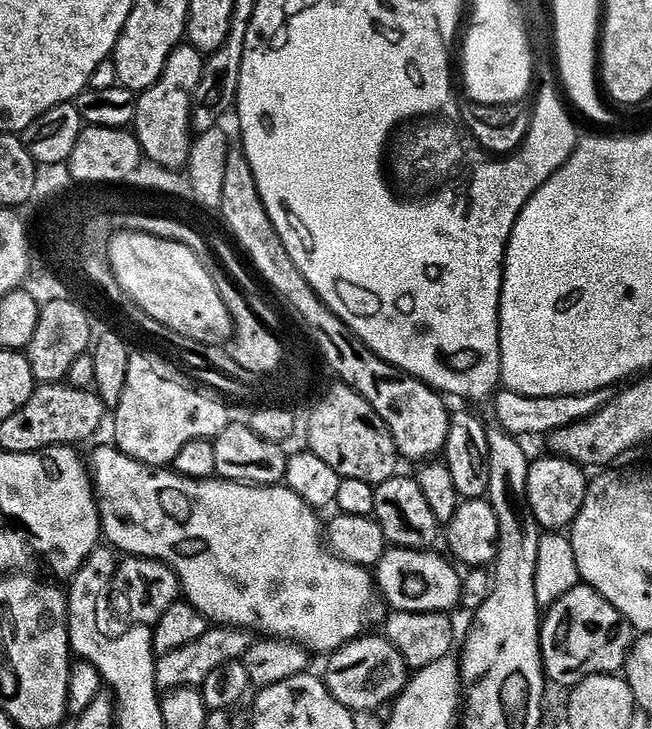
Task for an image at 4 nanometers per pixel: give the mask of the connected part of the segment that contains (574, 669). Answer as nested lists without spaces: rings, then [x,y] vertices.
[[[583,582],[575,584],[562,598],[547,605],[540,622],[540,657],[545,677],[551,683],[553,680],[575,686],[587,676],[619,673],[628,661],[633,639],[632,625],[598,590]]]

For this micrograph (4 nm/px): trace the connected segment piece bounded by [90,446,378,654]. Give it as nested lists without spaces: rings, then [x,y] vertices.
[[[115,446],[100,448],[93,454],[92,460],[90,459],[90,472],[94,477],[94,491],[100,509],[100,527],[103,539],[113,549],[119,550],[121,553],[165,561],[176,571],[183,599],[187,603],[193,604],[213,625],[242,628],[256,634],[265,632],[262,633],[265,637],[291,640],[316,654],[317,652],[331,654],[343,644],[348,644],[351,640],[359,640],[361,636],[365,635],[367,628],[364,627],[368,624],[372,603],[378,600],[378,589],[373,573],[367,568],[346,562],[342,557],[329,551],[326,547],[326,532],[322,527],[322,520],[320,524],[319,518],[316,517],[319,516],[317,509],[312,508],[302,498],[298,498],[298,494],[294,494],[291,488],[287,486],[249,486],[225,482],[219,478],[192,480],[188,476],[180,475],[175,470],[169,470],[167,467],[138,462]]]

